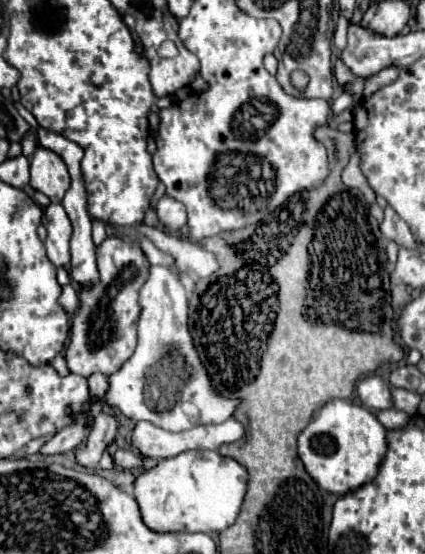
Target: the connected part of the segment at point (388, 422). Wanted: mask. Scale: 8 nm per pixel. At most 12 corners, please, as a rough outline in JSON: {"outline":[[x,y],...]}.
{"outline":[[379,411],[377,419],[385,429],[403,427],[409,419],[405,411]]}

